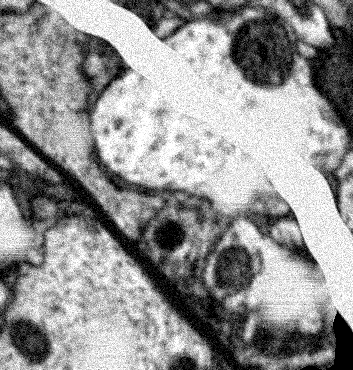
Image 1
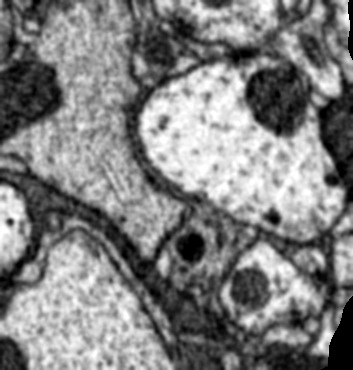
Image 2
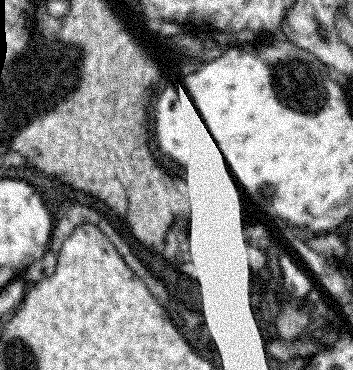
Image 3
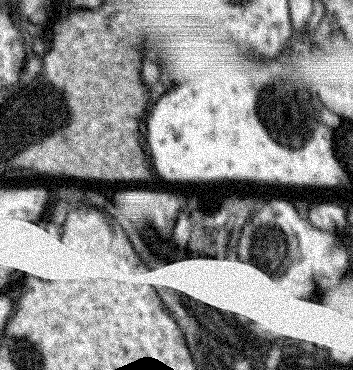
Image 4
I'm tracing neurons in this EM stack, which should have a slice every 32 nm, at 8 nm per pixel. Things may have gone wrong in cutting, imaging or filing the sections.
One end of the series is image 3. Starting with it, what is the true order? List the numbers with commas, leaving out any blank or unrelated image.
3, 2, 1, 4

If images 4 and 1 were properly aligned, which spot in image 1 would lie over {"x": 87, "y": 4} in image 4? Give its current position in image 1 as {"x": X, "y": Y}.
{"x": 14, "y": 8}

